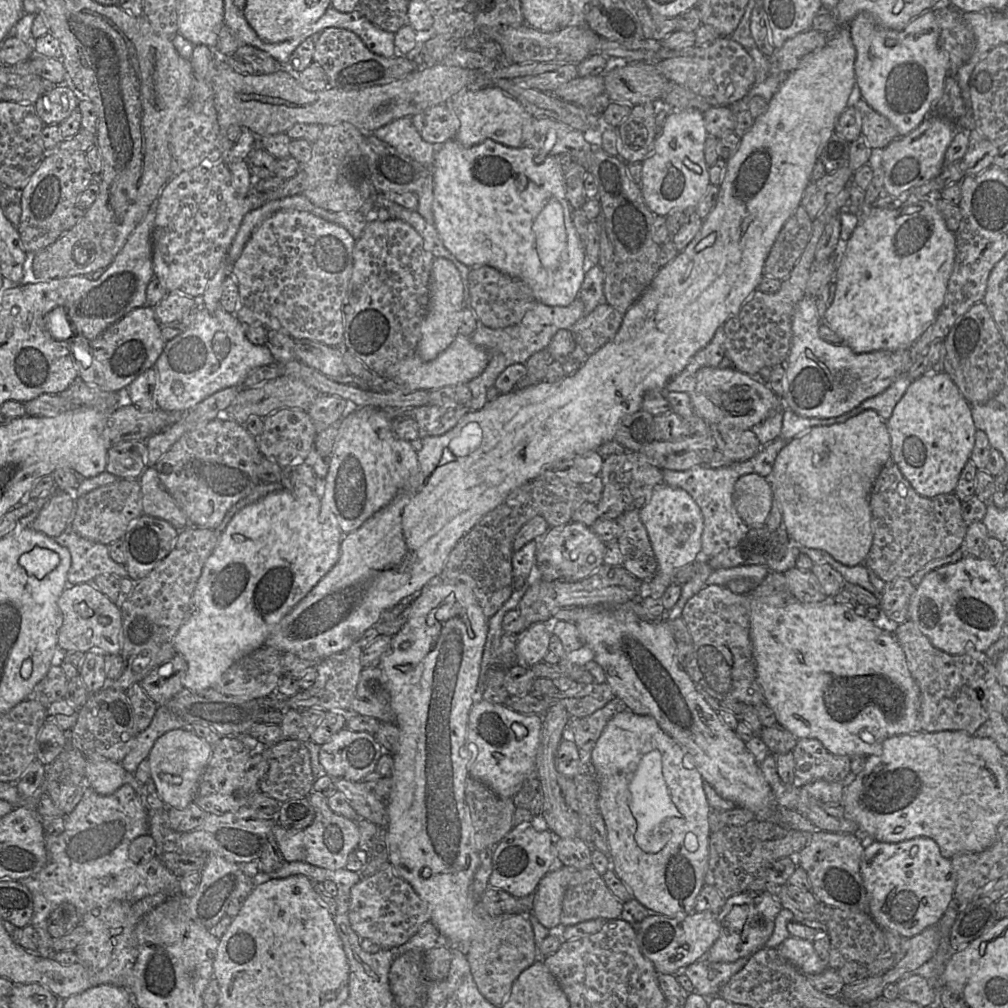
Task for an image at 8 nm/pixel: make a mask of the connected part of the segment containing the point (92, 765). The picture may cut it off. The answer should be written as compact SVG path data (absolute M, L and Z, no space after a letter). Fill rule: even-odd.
M105 758L87 759L85 780L100 795L113 794L126 783L126 775L121 763Z

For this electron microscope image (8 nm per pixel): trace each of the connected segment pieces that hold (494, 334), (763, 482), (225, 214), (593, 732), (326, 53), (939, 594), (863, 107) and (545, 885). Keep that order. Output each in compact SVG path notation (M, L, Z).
M576 298L568 306L548 306L535 302L518 323L504 328L488 328L477 320L476 329L470 339L476 346L487 351L489 361L485 370L466 384L472 393L470 411L478 411L484 407L488 389L494 386L497 377L505 368L515 363L525 364L531 355L546 348L559 330L570 330L583 316L583 302Z
M757 473L741 476L734 485L733 500L739 516L751 529L766 526L773 501L770 480Z
M225 162L201 165L173 177L162 189L156 204L153 230L154 278L160 279L169 293L201 299L208 282L221 266L246 214L265 203L303 193L305 172L286 180L279 188L259 192L250 183L245 198L240 198Z
M615 696L591 715L571 719L569 727L573 732L573 741L577 746L581 764L591 764L592 750L607 722L617 713L627 709L626 704Z
M326 28L314 46L313 61L325 71L330 88L361 90L399 80L416 71L417 65L408 57L386 58L370 51L353 32L340 28Z
M966 555L959 561L939 567L923 577L911 596L908 617L928 637L934 647L948 654L985 652L1000 638L1006 624L1005 589L1005 581L995 564L985 557Z
M855 85L849 98L849 105L853 105L861 115L861 133L866 138L866 142L870 148L884 149L890 142L900 137L891 122L871 108L860 96L857 85Z
M567 866L547 872L533 896L532 913L547 929L561 927L562 903L572 869Z

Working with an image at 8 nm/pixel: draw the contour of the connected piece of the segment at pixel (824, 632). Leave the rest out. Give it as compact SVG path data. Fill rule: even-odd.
M776 595L751 597L750 638L758 682L763 689L765 703L773 710L777 722L797 739L817 739L827 751L834 755L870 756L882 753L883 742L893 736L916 733L919 730L920 690L908 668L906 656L896 635L885 631L866 618L858 615L854 608L839 604L833 599L822 603L803 603L795 597L782 598Z

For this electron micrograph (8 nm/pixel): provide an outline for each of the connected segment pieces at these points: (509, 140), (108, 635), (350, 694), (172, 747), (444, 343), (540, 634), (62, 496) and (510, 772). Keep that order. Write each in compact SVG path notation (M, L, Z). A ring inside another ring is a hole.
M484 87L478 90L471 90L466 88L452 96L444 104L448 104L459 120L459 129L455 139L461 145L472 147L490 139L508 147L523 147L523 128L527 119L533 116L513 96L506 93L503 89L498 87Z
M93 583L68 585L58 599L63 623L58 634L58 648L61 653L69 651L88 652L93 648L103 650L107 655L121 654L122 612L120 606L111 601ZM85 602L94 614L88 618L81 615L79 604Z
M355 642L349 648L319 661L317 663L318 676L315 683L308 689L302 689L296 694L284 698L285 707L297 710L304 710L313 706L326 711L352 710L352 701L364 668L361 663L363 649L358 642Z
M174 729L159 737L148 757L159 797L170 808L184 809L195 801L204 771L213 755L214 745L190 730Z
M435 258L431 270L428 308L421 323L421 336L414 352L422 361L434 360L455 340L463 318L463 297L464 288L459 270L450 260Z
M536 622L520 632L516 644L518 662L528 667L544 662L550 636L549 627L544 622Z
M59 491L40 511L30 527L52 538L56 538L68 525L72 525L75 506L76 497L73 492Z
M485 700L474 703L469 713L467 730L468 750L469 743L476 746L476 756L470 756L470 776L487 785L498 796L513 798L529 775L535 773L542 724L541 715L519 713L504 704L493 704ZM514 723L527 728L524 737L516 737Z

